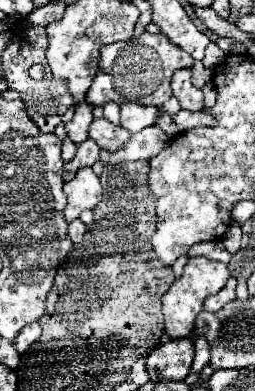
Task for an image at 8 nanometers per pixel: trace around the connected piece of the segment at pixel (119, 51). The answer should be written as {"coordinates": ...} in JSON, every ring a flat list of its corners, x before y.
{"coordinates":[[142,33,140,37,132,37,124,43,112,43,102,47,98,73,92,81,92,87,86,93,86,101,92,105,104,105,108,101,124,103,140,103,162,107,170,99,170,79,174,71,192,67,194,59,184,49,178,49,166,35,150,35]]}

